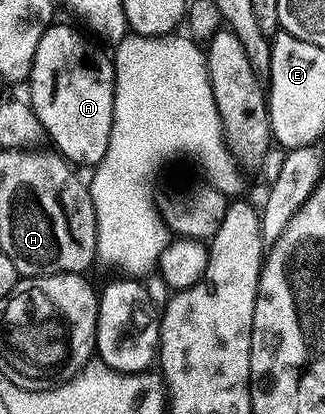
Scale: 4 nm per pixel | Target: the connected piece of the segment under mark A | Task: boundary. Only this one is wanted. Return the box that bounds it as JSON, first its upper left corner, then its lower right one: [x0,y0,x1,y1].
[29,26,115,168]

